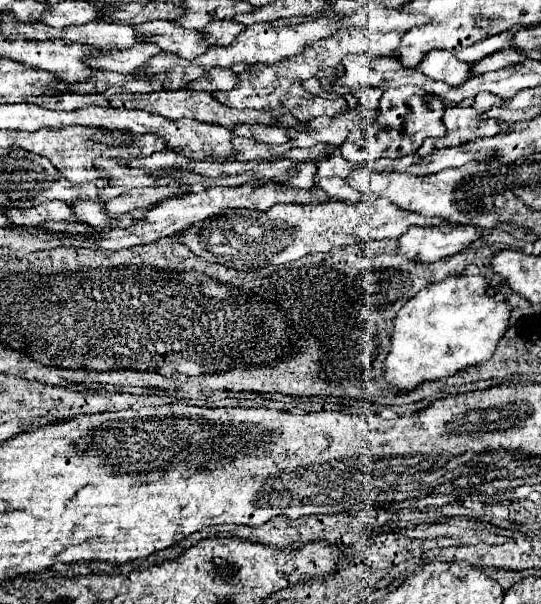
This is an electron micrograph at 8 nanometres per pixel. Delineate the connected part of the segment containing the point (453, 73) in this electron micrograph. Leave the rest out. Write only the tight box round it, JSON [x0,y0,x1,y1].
[418,49,472,85]

